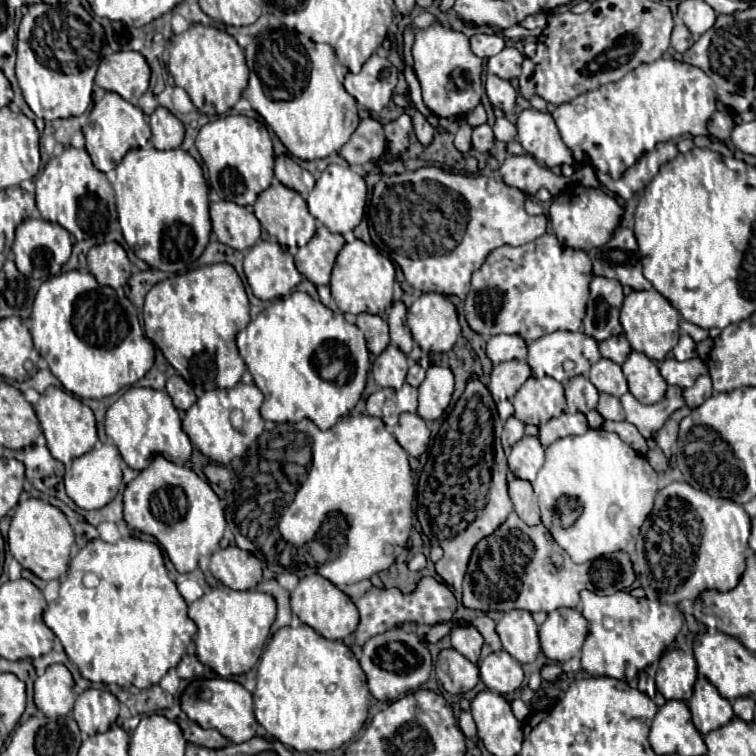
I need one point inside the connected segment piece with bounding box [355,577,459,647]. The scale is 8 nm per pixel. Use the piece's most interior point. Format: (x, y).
(432, 602)

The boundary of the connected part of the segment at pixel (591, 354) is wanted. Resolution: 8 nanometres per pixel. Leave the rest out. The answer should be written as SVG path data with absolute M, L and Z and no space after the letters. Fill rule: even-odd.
M555 331L549 335L539 337L529 345L529 357L527 363L533 371L533 377L555 377L557 381L565 381L569 375L563 369L563 363L567 359L575 361L575 369L571 375L587 375L589 363L597 363L601 359L597 341L593 337L585 337L583 333L573 331ZM583 345L583 353L581 353Z

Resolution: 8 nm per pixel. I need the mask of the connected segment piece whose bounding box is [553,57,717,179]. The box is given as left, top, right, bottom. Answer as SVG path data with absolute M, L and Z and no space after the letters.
M661 57L653 63L639 65L637 69L629 71L623 79L611 85L603 85L595 91L577 95L573 101L559 105L553 111L553 119L559 127L559 133L565 145L571 149L579 165L593 165L609 173L613 179L617 179L625 169L629 169L643 155L643 151L651 151L661 141L671 141L687 133L693 137L709 135L707 121L715 113L715 103L717 103L715 87L705 71L677 59Z

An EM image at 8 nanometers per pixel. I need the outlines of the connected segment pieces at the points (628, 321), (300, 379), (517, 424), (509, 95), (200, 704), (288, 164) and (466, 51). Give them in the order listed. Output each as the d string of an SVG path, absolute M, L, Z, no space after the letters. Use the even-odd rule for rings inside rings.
M655 289L631 291L621 307L621 325L633 351L645 353L653 361L663 361L679 339L679 311Z
M293 291L289 297L275 299L265 311L261 311L239 335L237 347L249 373L253 375L255 385L263 391L265 401L261 405L263 419L275 423L297 423L301 419L311 419L319 429L329 429L333 423L347 415L365 389L367 373L371 367L369 351L365 347L365 337L357 325L345 321L343 313L333 313L321 301L311 299L307 293ZM329 349L331 349L331 381L327 375L329 369Z
M509 417L507 421L505 421L505 429L503 429L503 441L505 441L505 445L515 445L525 433L523 433L523 423L519 421L519 419L515 419L515 417Z
M487 75L485 91L487 91L487 97L489 97L493 107L503 109L503 111L513 109L513 103L517 99L517 91L511 87L509 81L505 81L505 79L497 77L497 75Z
M193 679L181 695L181 709L191 721L199 723L205 729L217 729L231 743L249 741L257 733L257 719L253 715L251 693L233 679Z
M289 155L277 157L277 161L275 161L275 177L277 177L283 185L287 185L287 187L299 191L303 197L307 197L309 191L311 191L313 185L315 185L313 175L307 173L305 169L301 169Z
M433 23L431 27L417 29L413 43L413 59L415 73L423 89L423 103L437 117L451 115L467 115L473 107L481 103L481 71L483 61L473 55L469 47L469 37L451 27L443 27L441 23Z

